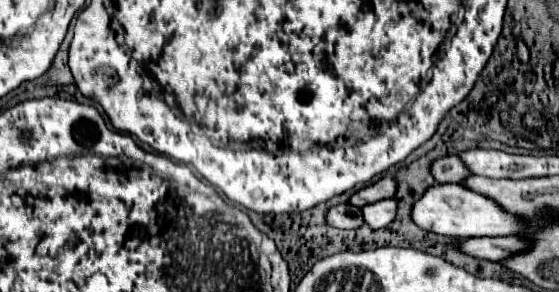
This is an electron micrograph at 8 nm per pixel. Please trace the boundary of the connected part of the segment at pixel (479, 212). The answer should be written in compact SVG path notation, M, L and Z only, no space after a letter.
M433 185L427 189L421 199L417 199L411 207L411 221L423 229L443 237L467 239L467 237L499 237L499 235L515 235L523 231L523 225L511 213L499 209L495 201L487 201L487 197L479 193L471 193L471 189L463 189L463 185Z

